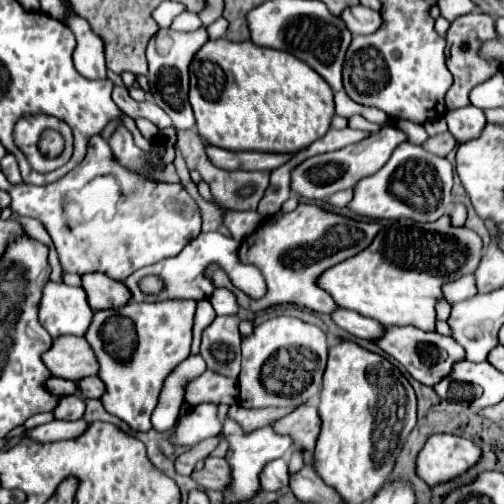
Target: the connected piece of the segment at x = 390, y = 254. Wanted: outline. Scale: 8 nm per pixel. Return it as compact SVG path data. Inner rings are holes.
M444 215L432 223L420 223L414 219L392 219L382 221L380 233L372 241L366 251L354 255L354 259L346 259L334 265L330 271L322 273L320 285L326 289L338 307L352 309L364 317L376 319L386 327L404 327L414 325L422 331L436 331L436 303L444 299L442 287L450 281L460 279L466 273L474 273L482 261L482 239L468 227L454 227L450 217Z

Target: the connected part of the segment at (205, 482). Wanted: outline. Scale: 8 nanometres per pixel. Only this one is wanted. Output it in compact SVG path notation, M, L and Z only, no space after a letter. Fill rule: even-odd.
M206 457L204 467L200 471L192 471L192 479L202 487L202 489L224 489L228 483L230 469L226 467L224 459L218 457Z

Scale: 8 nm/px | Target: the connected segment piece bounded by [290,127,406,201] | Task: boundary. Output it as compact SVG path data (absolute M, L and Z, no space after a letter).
M384 127L362 143L354 143L354 145L348 145L348 147L332 151L332 153L314 155L290 171L290 189L298 197L304 197L308 201L320 201L320 199L330 197L336 191L350 189L364 175L376 173L386 163L386 159L392 155L394 147L398 147L398 143L402 143L402 141L406 141L406 135L398 127Z

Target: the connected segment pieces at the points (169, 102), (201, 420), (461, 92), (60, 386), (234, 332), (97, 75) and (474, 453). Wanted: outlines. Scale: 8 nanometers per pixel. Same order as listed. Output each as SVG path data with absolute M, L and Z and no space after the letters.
M206 26L192 31L192 33L178 33L172 29L160 29L148 43L148 83L150 83L150 95L154 103L168 113L172 119L172 127L160 131L162 143L174 143L176 133L182 129L194 129L196 121L192 115L192 107L188 103L188 65L194 57L194 51L202 47L208 41Z
M204 403L194 407L186 417L178 419L172 441L176 445L196 445L208 437L218 435L220 431L222 423L216 417L216 405Z
M470 13L470 15L462 15L458 21L454 21L448 29L448 35L446 35L446 65L450 69L450 73L454 75L454 83L450 87L450 91L446 93L446 109L448 111L454 111L454 109L460 109L460 107L466 107L470 103L468 95L470 91L488 81L492 75L496 75L500 71L500 65L498 61L494 59L484 59L480 57L480 49L482 49L482 43L490 41L490 39L498 39L498 33L496 33L496 25L494 25L494 17L490 15L484 15L484 13Z
M52 377L46 387L50 387L50 391L54 391L56 395L78 395L78 383L72 383L68 379Z
M236 315L216 317L202 333L200 355L210 371L236 379L240 373L240 319Z
M72 13L68 19L66 19L66 25L74 31L76 35L76 49L74 49L74 67L76 71L86 77L86 79L106 79L106 59L104 59L104 41L90 29L90 25L86 23L86 19L78 17L76 13Z
M432 435L418 455L416 473L430 485L448 483L464 475L482 459L482 449L456 435Z

